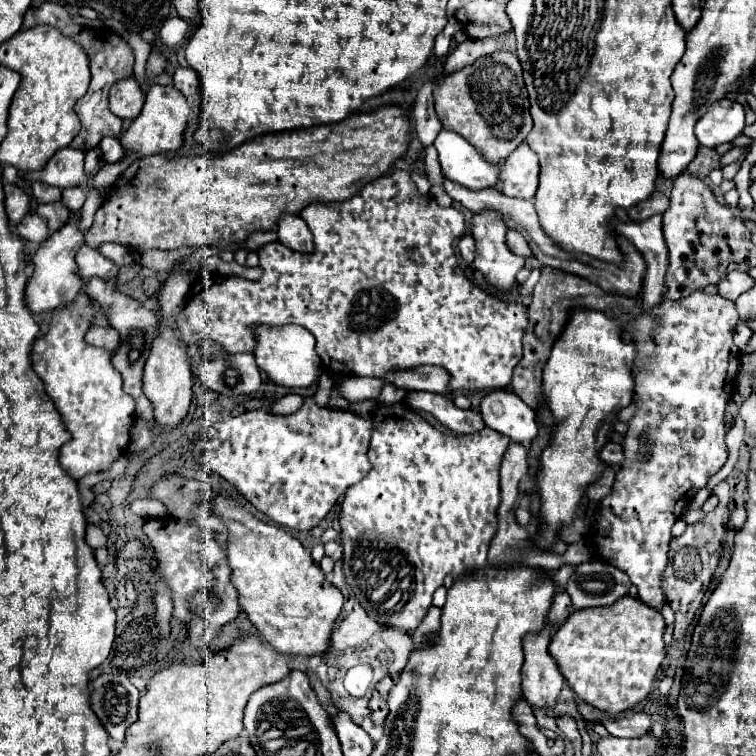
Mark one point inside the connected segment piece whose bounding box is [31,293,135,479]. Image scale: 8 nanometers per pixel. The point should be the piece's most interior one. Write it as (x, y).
(86, 390)

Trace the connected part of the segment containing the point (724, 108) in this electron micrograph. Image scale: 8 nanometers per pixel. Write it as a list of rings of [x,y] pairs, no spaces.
[[[725,97],[711,105],[711,109],[699,119],[697,137],[705,147],[717,147],[733,141],[745,127],[745,107],[737,99]]]

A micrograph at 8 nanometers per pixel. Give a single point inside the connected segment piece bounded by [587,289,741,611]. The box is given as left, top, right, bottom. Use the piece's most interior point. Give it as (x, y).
(676, 441)

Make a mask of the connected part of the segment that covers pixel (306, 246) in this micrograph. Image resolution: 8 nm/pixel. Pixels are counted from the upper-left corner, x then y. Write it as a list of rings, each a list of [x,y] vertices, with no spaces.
[[[299,215],[283,217],[283,221],[279,221],[279,225],[277,225],[277,235],[279,235],[279,241],[293,251],[307,255],[315,249],[313,235],[311,235],[307,223]]]

